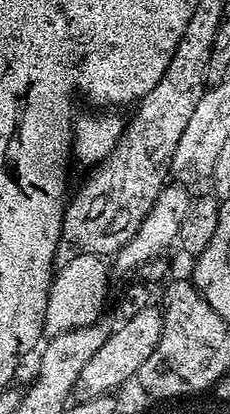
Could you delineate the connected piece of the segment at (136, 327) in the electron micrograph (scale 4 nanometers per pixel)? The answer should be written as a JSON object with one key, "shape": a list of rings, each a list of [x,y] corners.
{"shape":[[[150,307],[124,320],[119,326],[121,326],[120,329],[112,328],[108,332],[105,343],[97,347],[93,359],[89,359],[81,375],[77,375],[74,391],[76,398],[105,397],[119,391],[130,377],[132,380],[138,374],[141,363],[145,363],[145,359],[153,355],[153,347],[157,347],[157,339],[161,339],[163,314],[158,308]]]}

